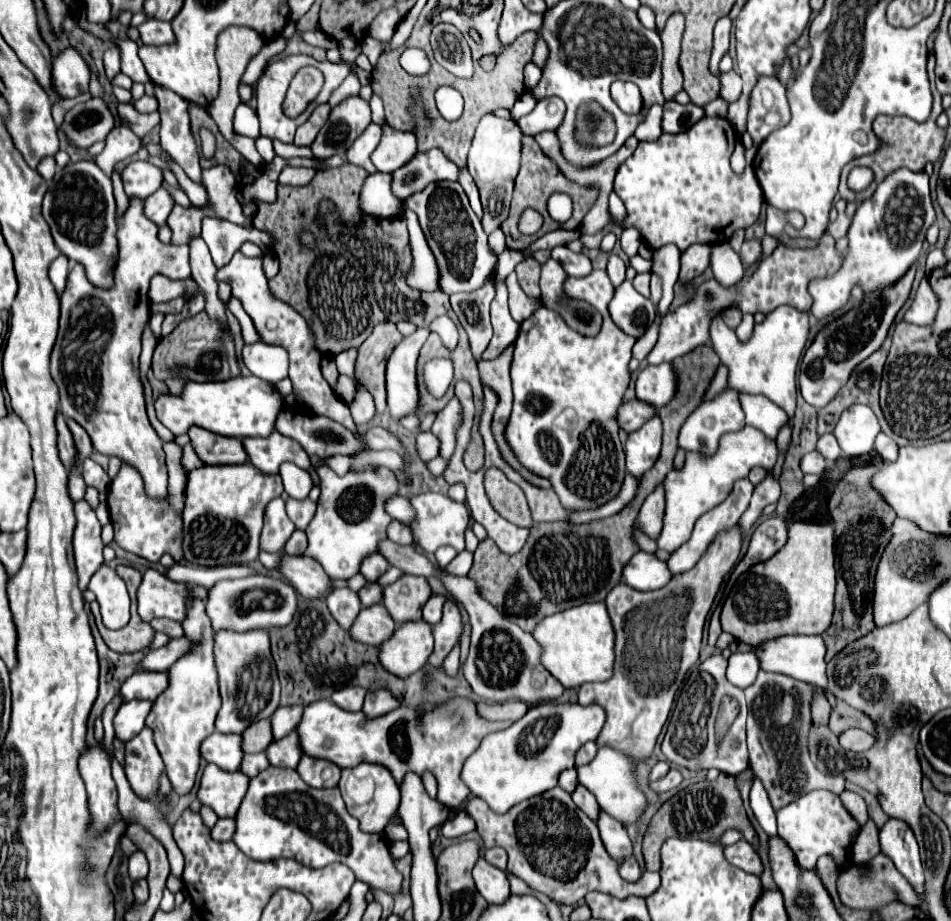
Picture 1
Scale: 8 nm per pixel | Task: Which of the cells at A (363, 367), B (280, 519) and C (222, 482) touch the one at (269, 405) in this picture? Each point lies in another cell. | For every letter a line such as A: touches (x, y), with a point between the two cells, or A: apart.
A: apart
B: apart
C: apart

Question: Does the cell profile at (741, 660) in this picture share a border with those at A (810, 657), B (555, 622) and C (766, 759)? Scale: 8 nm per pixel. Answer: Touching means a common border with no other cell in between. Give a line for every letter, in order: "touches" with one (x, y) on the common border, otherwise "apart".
A: touches (757, 658)
B: apart
C: touches (753, 681)

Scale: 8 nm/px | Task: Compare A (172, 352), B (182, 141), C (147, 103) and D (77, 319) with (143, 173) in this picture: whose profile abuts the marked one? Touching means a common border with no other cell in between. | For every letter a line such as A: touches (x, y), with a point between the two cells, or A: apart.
A: apart
B: apart
C: apart
D: touches (136, 198)

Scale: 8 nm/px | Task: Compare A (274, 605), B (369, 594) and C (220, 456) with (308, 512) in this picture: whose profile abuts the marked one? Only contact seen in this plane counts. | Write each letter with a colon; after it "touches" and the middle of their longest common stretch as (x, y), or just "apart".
A: apart
B: apart
C: apart

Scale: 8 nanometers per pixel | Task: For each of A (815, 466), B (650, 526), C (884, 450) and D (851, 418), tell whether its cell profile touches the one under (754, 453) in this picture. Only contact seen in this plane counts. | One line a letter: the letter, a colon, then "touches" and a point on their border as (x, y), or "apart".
A: apart
B: touches (664, 511)
C: apart
D: apart

